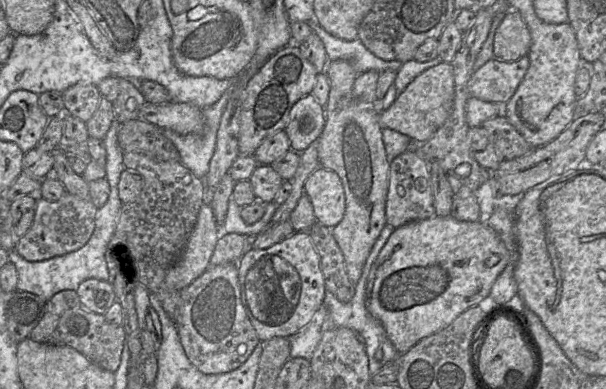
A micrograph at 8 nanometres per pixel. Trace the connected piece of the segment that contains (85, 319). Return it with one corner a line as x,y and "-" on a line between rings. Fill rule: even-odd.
63,290
53,295
47,301
43,317
29,335
42,344
72,347
111,372
115,372
120,365
125,336
122,325
111,324
104,315
85,309
74,290

